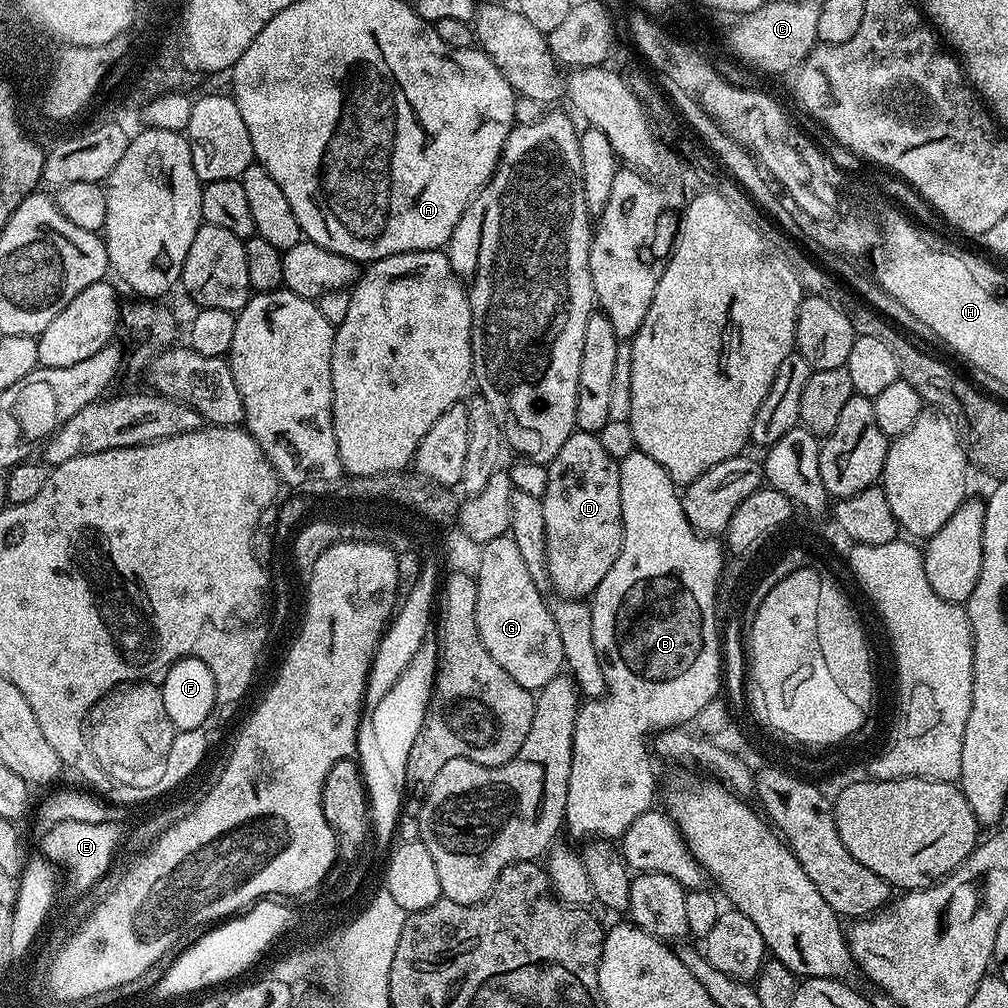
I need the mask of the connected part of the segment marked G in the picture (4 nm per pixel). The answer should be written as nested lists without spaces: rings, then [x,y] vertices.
[[[505,534],[482,545],[481,561],[476,572],[478,590],[478,634],[490,658],[518,682],[518,686],[539,690],[565,667],[562,638],[554,626],[549,601],[544,601],[541,585],[530,578],[518,542]]]

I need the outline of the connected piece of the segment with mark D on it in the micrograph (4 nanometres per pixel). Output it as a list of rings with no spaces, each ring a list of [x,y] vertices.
[[[595,432],[572,433],[562,450],[546,465],[548,481],[540,497],[546,521],[546,554],[551,583],[561,597],[591,597],[622,550],[622,490],[619,463],[602,447]]]

